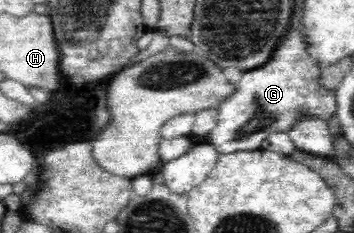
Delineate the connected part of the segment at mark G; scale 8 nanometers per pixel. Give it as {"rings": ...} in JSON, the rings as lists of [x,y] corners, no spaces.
{"rings":[[[291,25],[287,35],[283,37],[281,44],[272,55],[272,60],[256,70],[244,73],[242,80],[238,83],[238,92],[217,109],[216,126],[206,135],[203,144],[210,145],[219,155],[254,150],[260,148],[263,140],[272,132],[289,132],[291,124],[304,113],[314,113],[326,120],[334,115],[335,94],[320,88],[318,78],[320,78],[321,71],[303,50],[304,45],[297,32],[297,25]]]}

